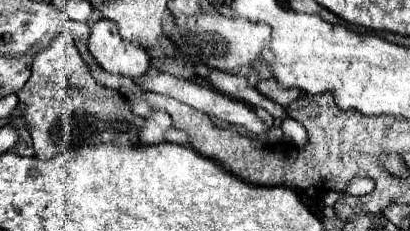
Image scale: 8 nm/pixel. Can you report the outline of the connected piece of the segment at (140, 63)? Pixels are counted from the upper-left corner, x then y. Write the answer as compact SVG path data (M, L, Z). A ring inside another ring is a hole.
M99 19L93 23L89 51L107 73L137 79L145 75L149 67L147 51L137 43L121 39L117 25L109 19Z

